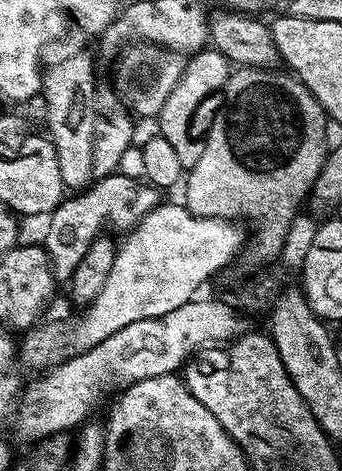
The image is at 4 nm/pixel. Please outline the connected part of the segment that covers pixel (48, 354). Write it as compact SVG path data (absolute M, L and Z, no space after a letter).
M161 202L118 245L105 284L88 303L87 314L64 324L39 322L26 329L27 337L21 340L22 363L24 360L31 368L47 370L73 354L87 352L128 324L163 316L190 302L207 278L243 250L247 232L241 227L238 221L195 216L179 202Z

